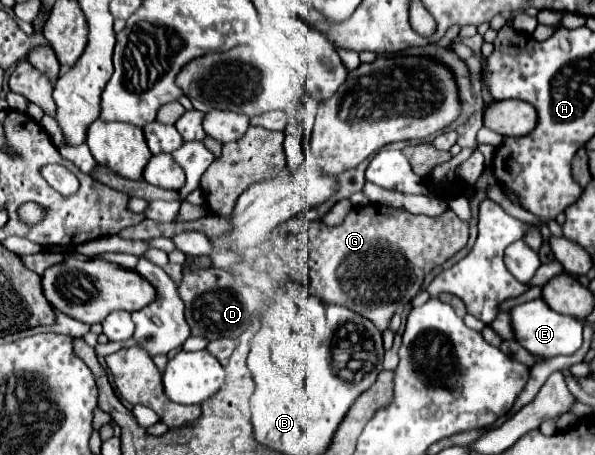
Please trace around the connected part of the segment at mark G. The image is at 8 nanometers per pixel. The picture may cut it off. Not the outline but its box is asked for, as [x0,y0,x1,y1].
[308,203,468,331]

